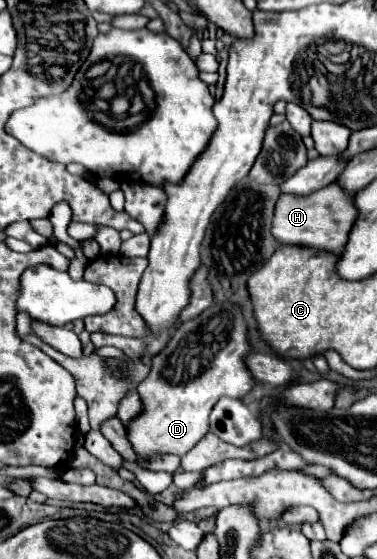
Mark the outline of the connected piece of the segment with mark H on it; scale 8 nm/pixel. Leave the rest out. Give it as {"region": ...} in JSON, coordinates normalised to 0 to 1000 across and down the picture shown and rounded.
{"region":[[[891,326],[812,347],[812,351],[775,351],[748,347],[732,365],[721,419],[748,436],[780,436],[780,440],[828,440],[844,447],[875,447],[886,454],[902,454],[923,433],[923,419],[950,390],[950,376],[939,369],[939,351],[918,343]]]}

